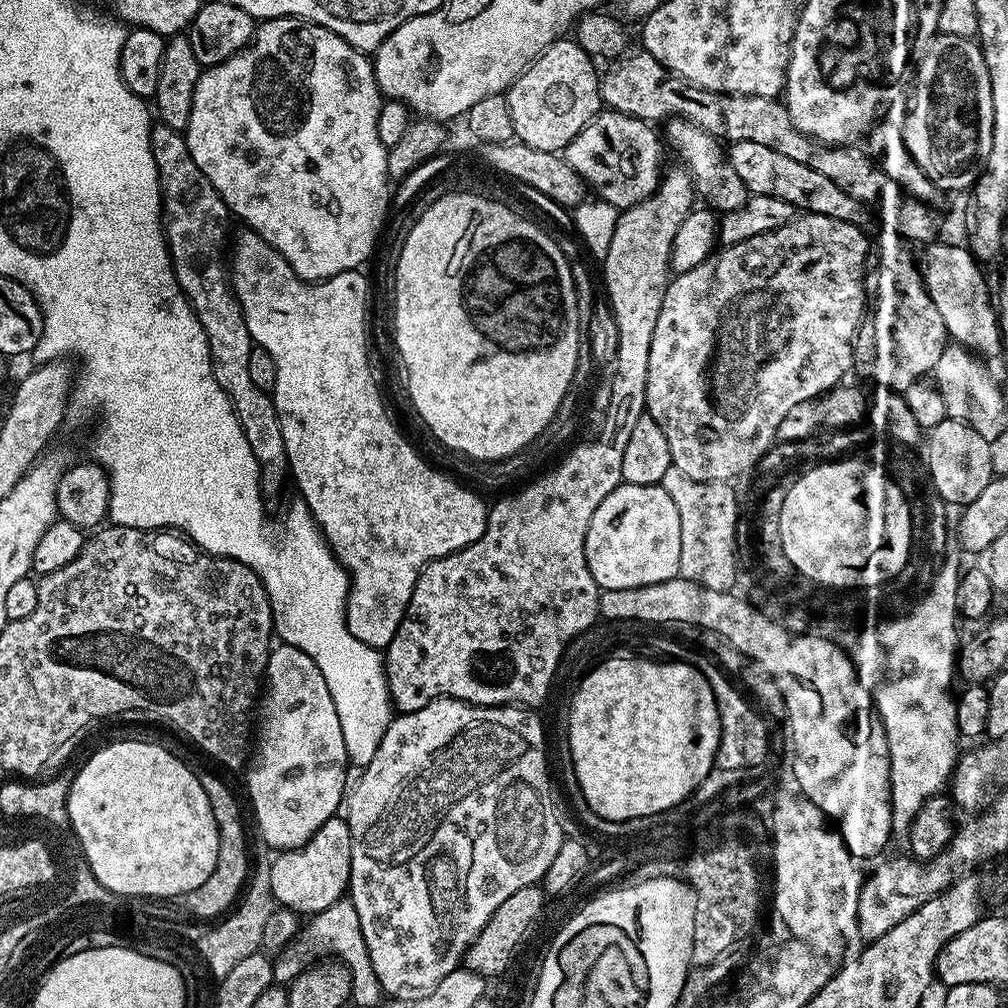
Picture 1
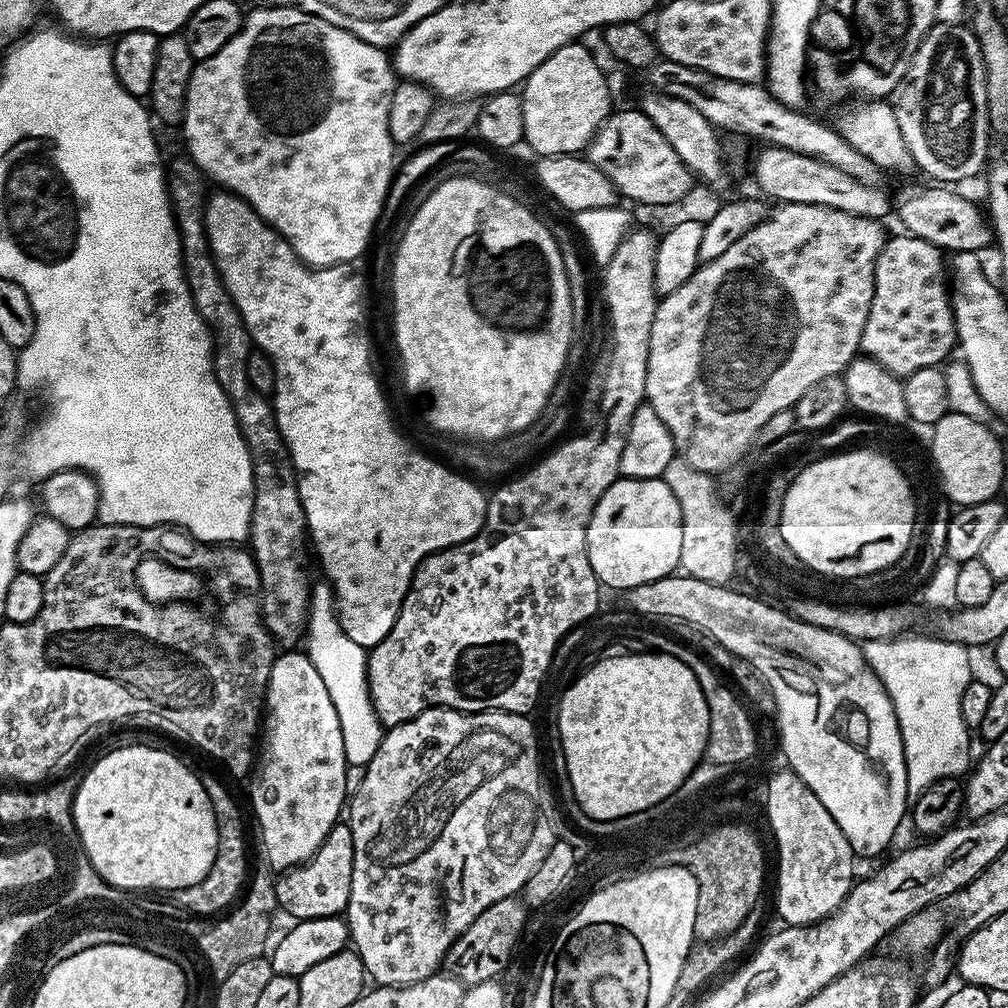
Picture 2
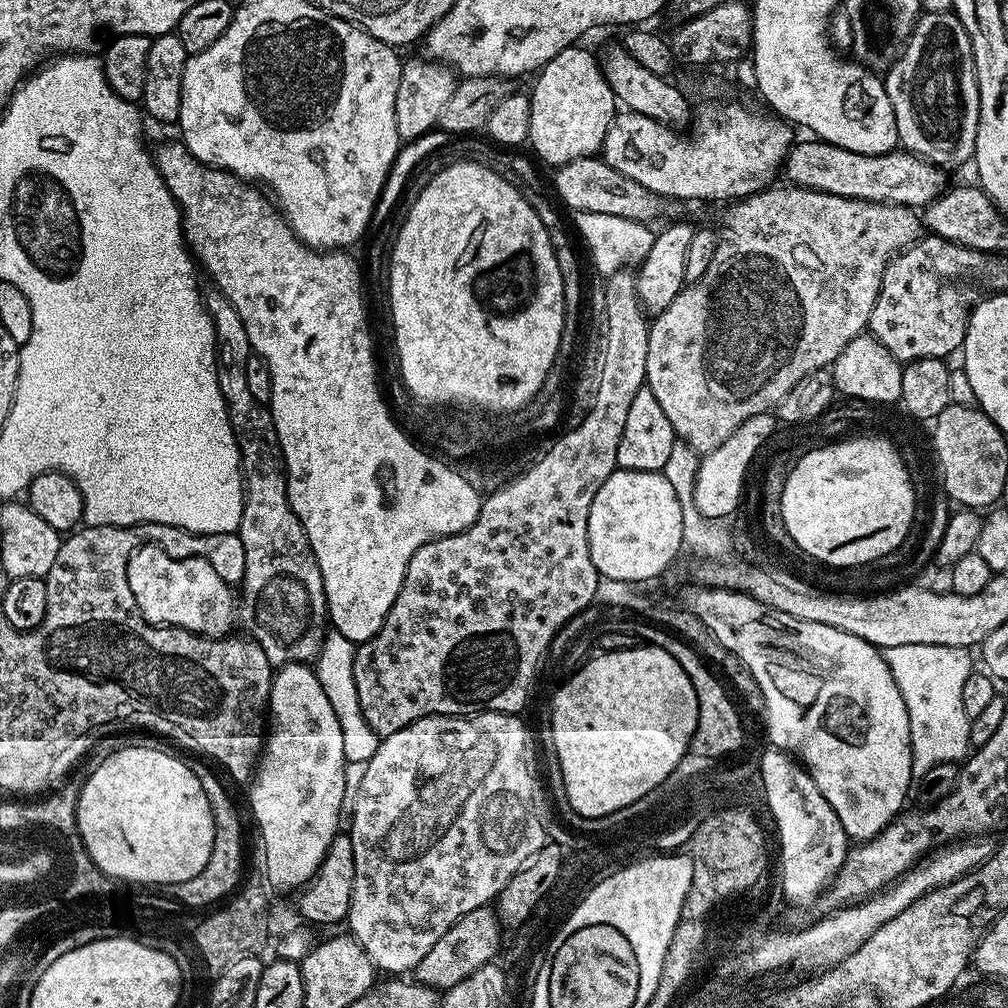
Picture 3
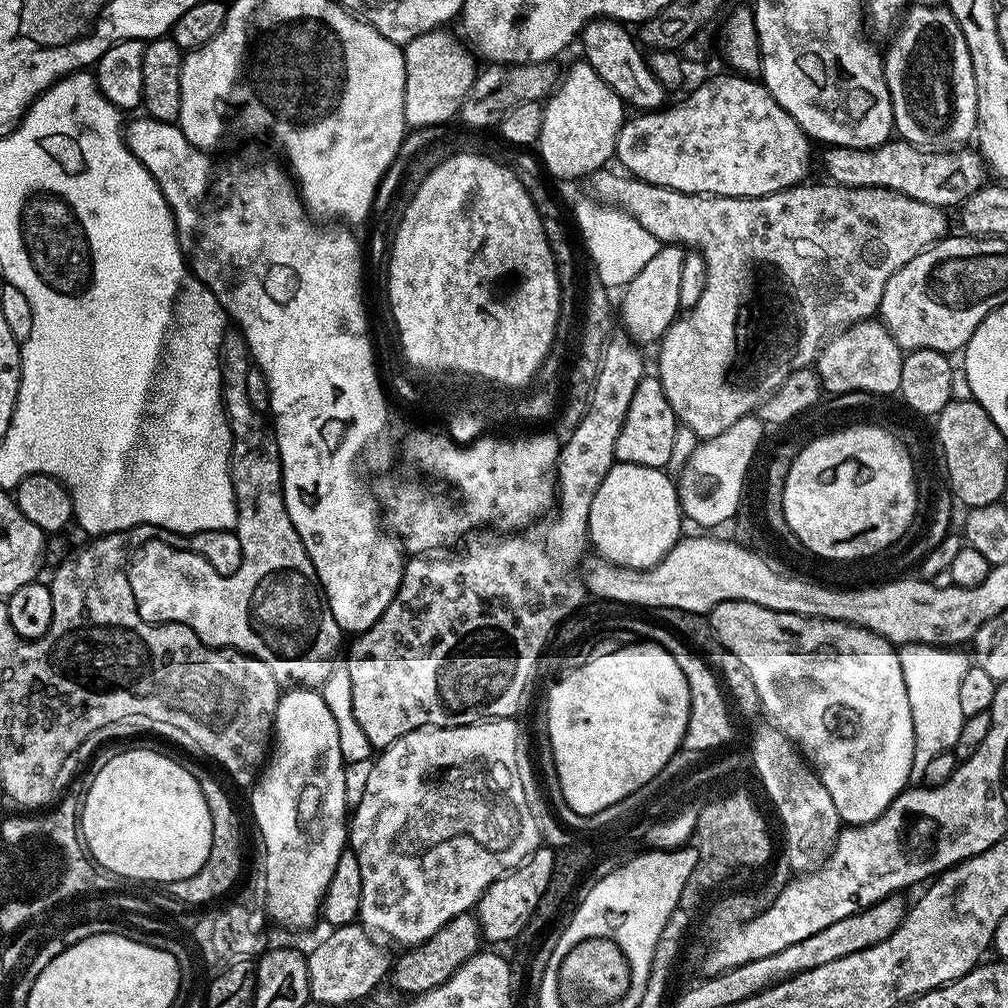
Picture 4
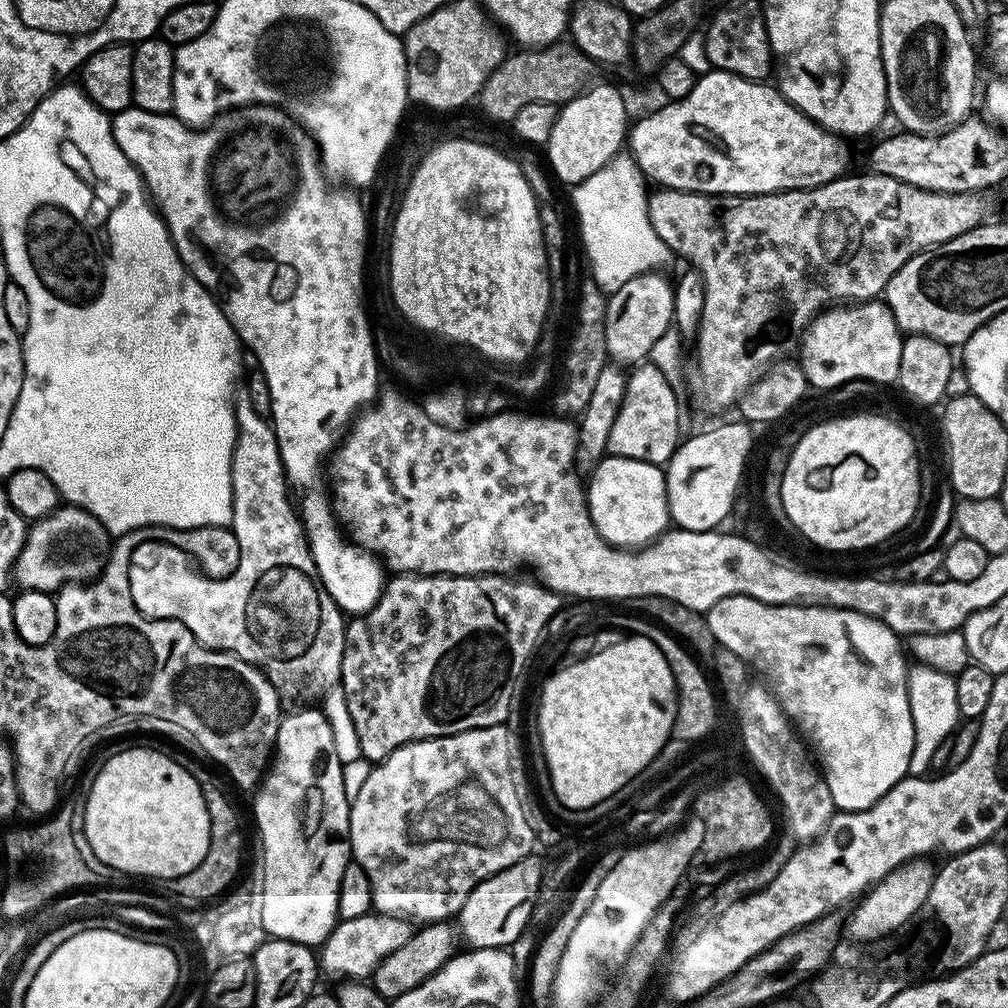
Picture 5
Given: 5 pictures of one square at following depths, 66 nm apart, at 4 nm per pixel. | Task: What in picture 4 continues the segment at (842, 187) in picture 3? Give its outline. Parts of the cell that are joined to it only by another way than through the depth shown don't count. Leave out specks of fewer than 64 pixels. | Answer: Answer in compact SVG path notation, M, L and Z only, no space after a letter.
M893 138L877 148L838 148L828 146L824 151L824 172L829 181L847 188L889 188L906 194L918 202L933 204L936 208L955 209L970 194L984 187L986 163L979 151L953 150L930 152L914 144Z

